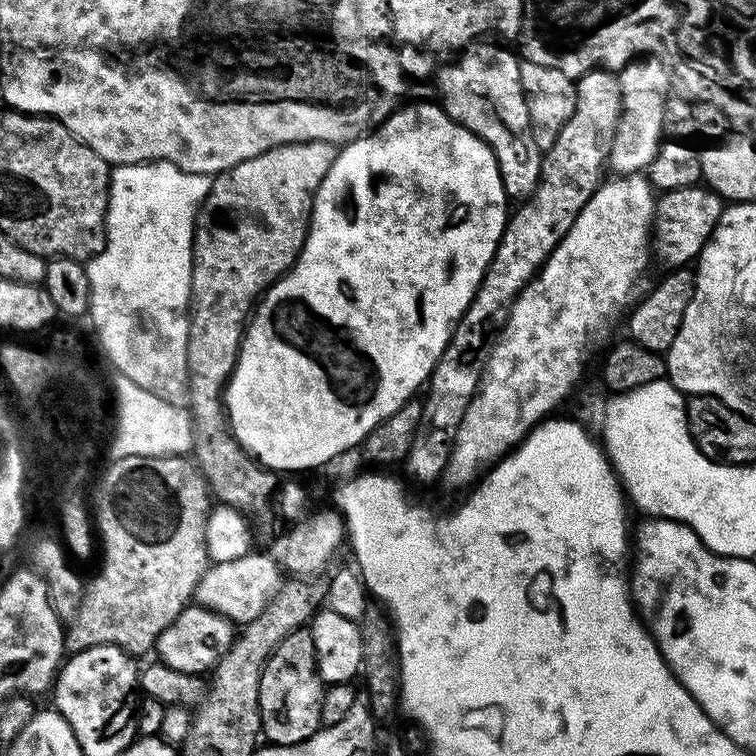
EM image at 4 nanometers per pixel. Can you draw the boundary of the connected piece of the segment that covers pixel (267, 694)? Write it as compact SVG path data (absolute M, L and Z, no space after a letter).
M297 630L273 649L260 672L260 727L272 746L298 744L322 727L320 707L325 683L316 671L312 633Z

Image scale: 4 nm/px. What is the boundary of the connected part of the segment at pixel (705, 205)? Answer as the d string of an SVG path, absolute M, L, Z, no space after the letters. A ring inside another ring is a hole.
M700 184L676 188L672 192L661 191L654 204L654 240L660 243L661 254L677 260L680 263L677 265L691 265L712 236L725 207L718 193Z

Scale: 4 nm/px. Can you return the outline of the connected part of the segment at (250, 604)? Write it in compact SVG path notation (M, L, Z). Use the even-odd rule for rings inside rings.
M253 550L247 556L230 562L213 563L200 577L194 593L197 605L213 609L230 620L247 622L260 615L272 598L278 594L282 581L282 568L267 551Z

